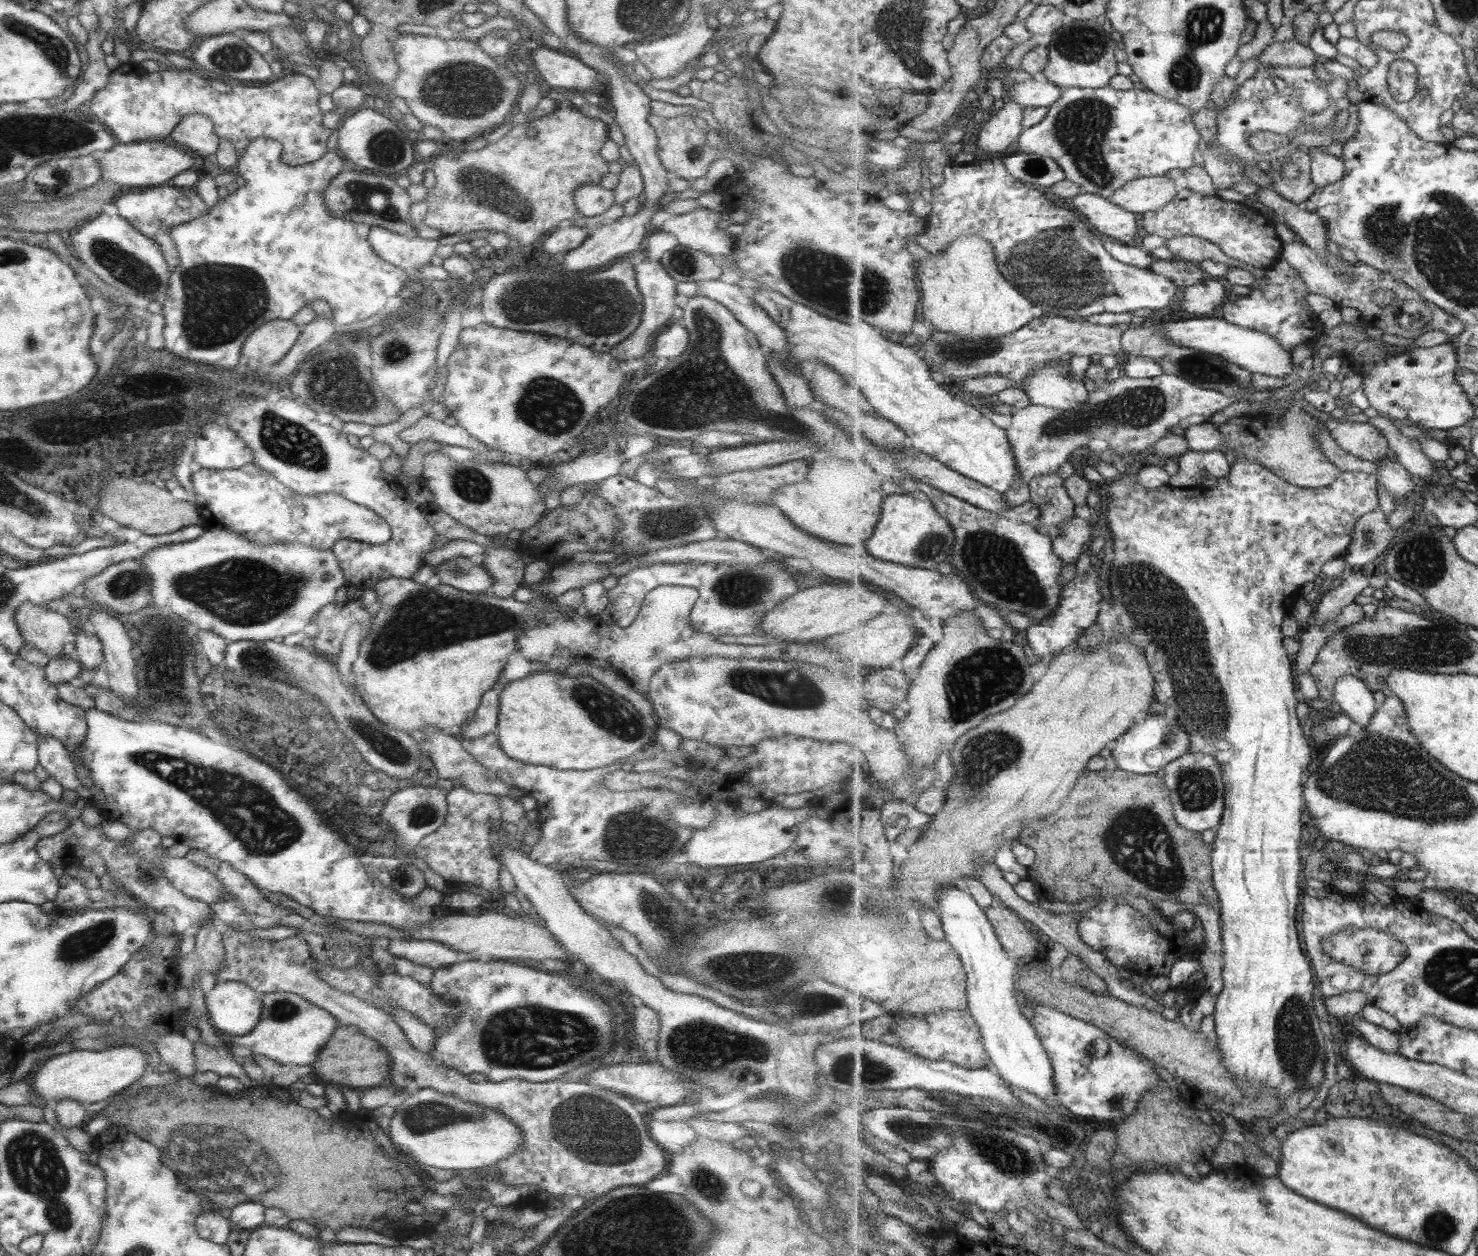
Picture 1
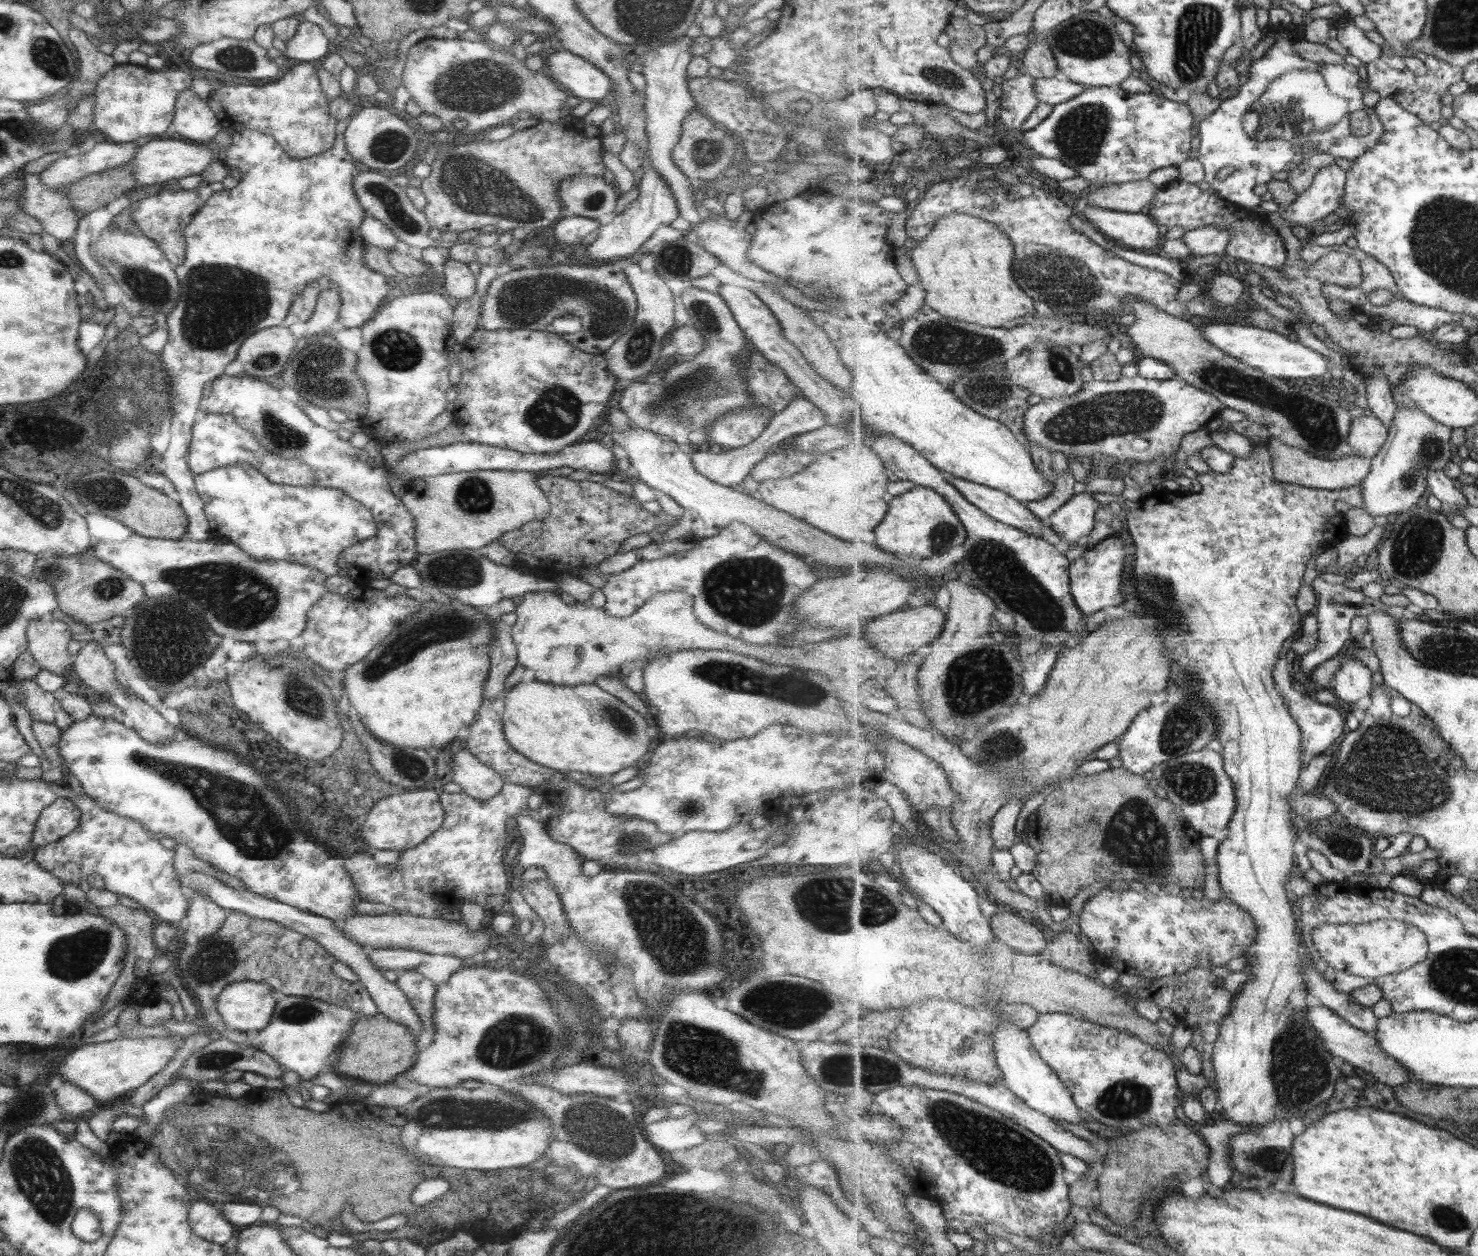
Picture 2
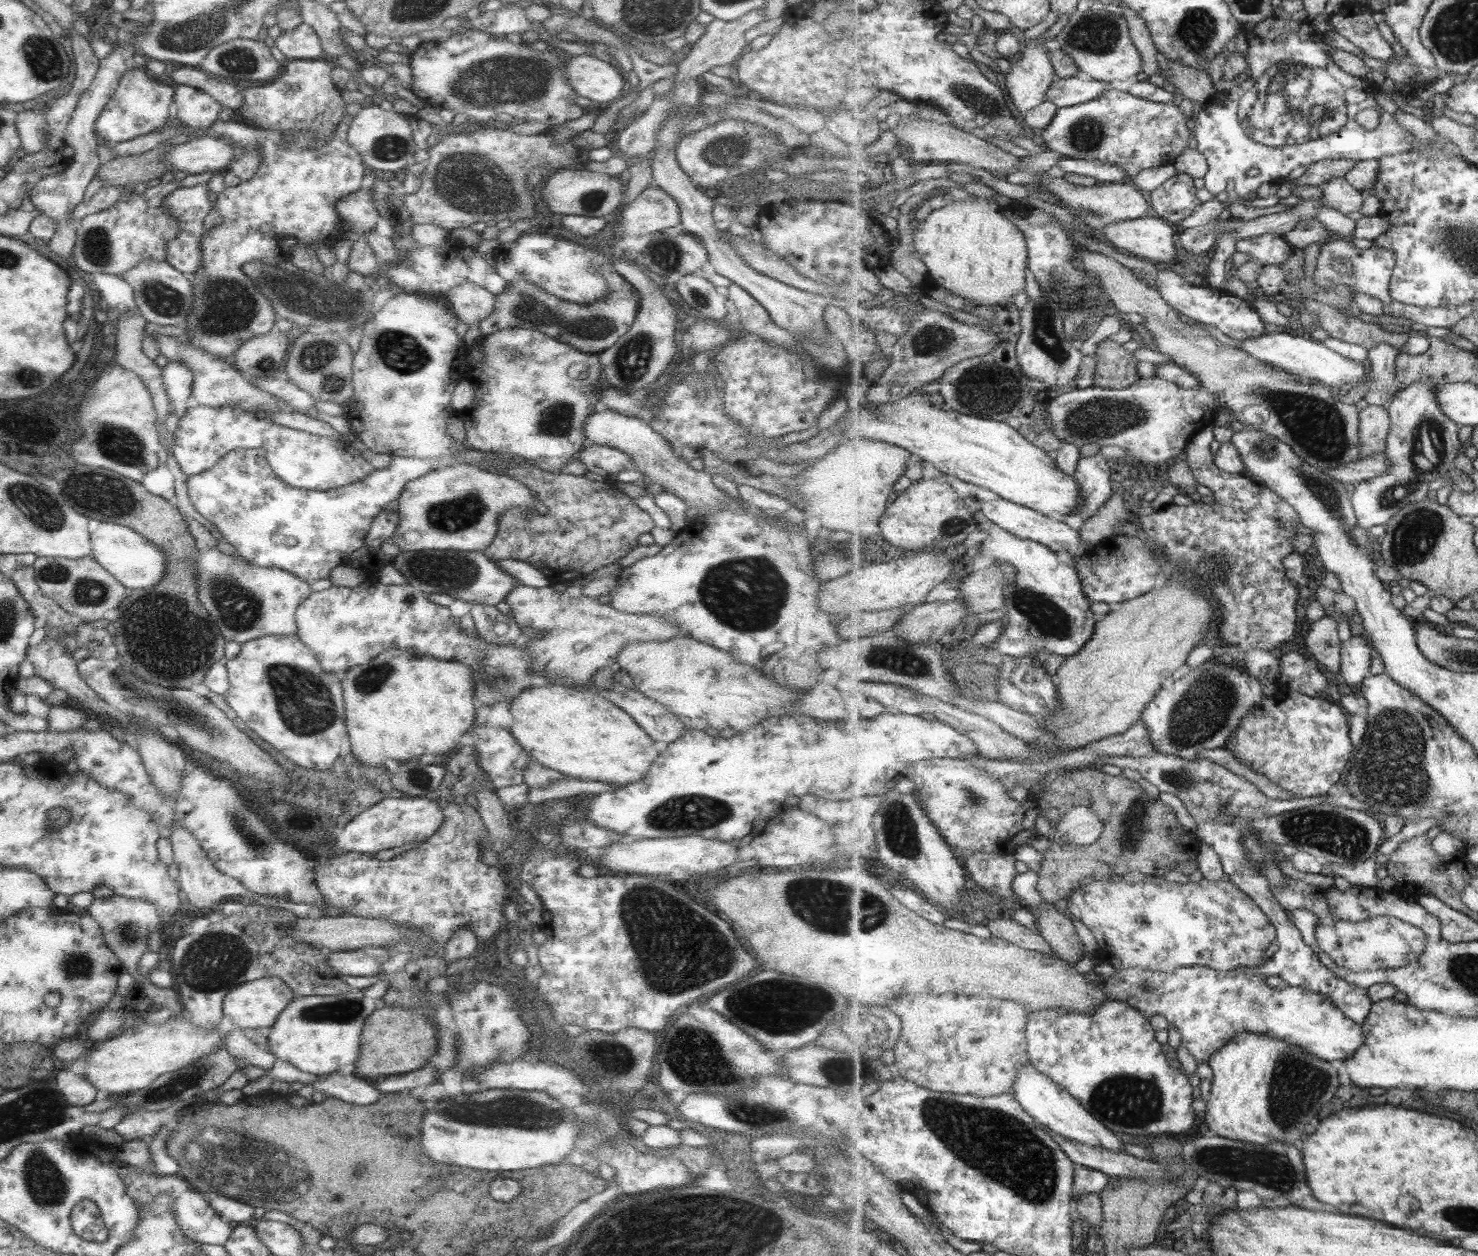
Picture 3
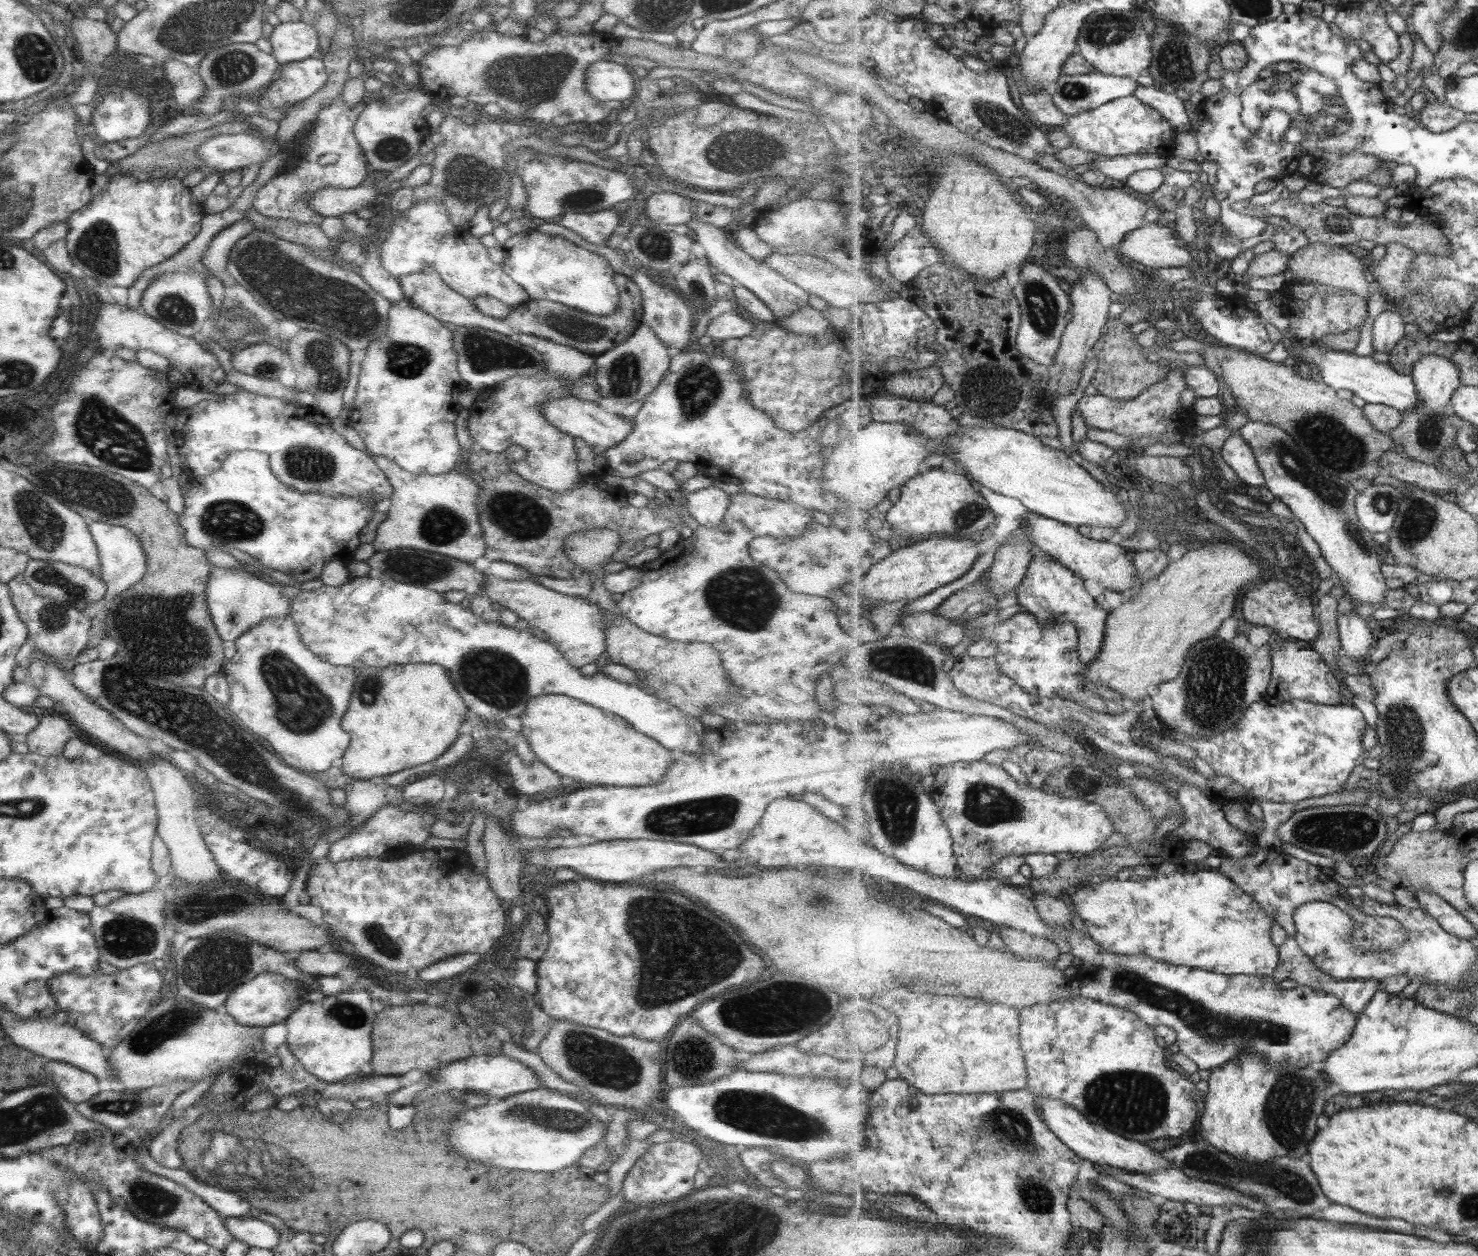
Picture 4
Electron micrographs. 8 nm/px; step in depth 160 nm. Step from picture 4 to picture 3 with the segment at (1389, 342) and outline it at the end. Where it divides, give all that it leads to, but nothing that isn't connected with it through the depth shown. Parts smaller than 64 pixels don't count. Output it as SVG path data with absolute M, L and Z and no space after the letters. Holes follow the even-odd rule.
M1381 342L1368 351L1372 379L1363 398L1369 405L1388 406L1400 390L1395 378L1395 358L1399 351L1388 342Z

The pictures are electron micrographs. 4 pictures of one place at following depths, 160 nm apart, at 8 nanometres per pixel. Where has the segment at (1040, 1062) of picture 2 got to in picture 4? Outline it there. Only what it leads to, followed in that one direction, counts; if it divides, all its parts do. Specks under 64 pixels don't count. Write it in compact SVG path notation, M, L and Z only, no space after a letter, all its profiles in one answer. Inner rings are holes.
M1039 1097L1040 1115L1044 1119L1045 1124L1052 1130L1071 1150L1076 1151L1081 1158L1088 1160L1091 1163L1112 1166L1116 1169L1125 1169L1130 1173L1153 1173L1159 1169L1168 1169L1172 1166L1172 1162L1165 1158L1163 1154L1152 1150L1149 1146L1142 1142L1129 1140L1125 1136L1121 1136L1104 1126L1098 1125L1096 1122L1091 1122L1085 1114L1081 1114L1081 1110L1077 1110L1074 1106L1068 1105L1067 1102L1054 1099L1051 1097Z

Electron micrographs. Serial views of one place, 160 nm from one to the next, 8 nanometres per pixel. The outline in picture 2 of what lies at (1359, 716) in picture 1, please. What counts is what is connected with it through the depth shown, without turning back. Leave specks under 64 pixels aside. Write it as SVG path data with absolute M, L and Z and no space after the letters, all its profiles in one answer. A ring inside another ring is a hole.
M1364 659L1346 660L1334 680L1331 688L1333 694L1351 707L1361 698L1372 696L1373 672L1367 668Z

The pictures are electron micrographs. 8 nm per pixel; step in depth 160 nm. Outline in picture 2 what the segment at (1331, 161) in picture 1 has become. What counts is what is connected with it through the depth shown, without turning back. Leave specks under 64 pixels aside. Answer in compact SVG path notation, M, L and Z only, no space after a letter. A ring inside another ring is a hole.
M1337 164L1321 167L1311 186L1287 210L1281 210L1286 223L1309 228L1309 224L1334 213L1342 202L1348 172Z

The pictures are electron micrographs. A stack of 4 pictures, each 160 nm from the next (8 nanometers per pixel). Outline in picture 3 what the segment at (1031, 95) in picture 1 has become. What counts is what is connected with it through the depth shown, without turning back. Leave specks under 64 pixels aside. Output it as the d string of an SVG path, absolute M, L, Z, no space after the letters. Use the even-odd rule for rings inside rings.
M1083 75L1075 78L1058 77L1047 92L1047 99L1059 108L1078 106L1099 98L1109 90L1109 85Z

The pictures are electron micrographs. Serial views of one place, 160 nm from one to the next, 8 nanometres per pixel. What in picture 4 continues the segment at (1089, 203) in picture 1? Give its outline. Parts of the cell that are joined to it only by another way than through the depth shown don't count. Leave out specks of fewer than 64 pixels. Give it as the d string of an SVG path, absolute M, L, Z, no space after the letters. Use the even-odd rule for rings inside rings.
M1158 223L1144 224L1139 230L1129 234L1118 250L1131 260L1151 268L1175 268L1192 266L1190 250L1179 245L1179 238L1172 227Z

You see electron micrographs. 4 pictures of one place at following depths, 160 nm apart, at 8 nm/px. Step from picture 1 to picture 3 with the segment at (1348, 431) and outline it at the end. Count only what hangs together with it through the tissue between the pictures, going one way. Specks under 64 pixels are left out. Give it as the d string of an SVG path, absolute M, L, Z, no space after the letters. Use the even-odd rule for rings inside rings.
M1368 405L1360 410L1360 420L1362 457L1385 453L1389 432L1392 430L1388 406Z

